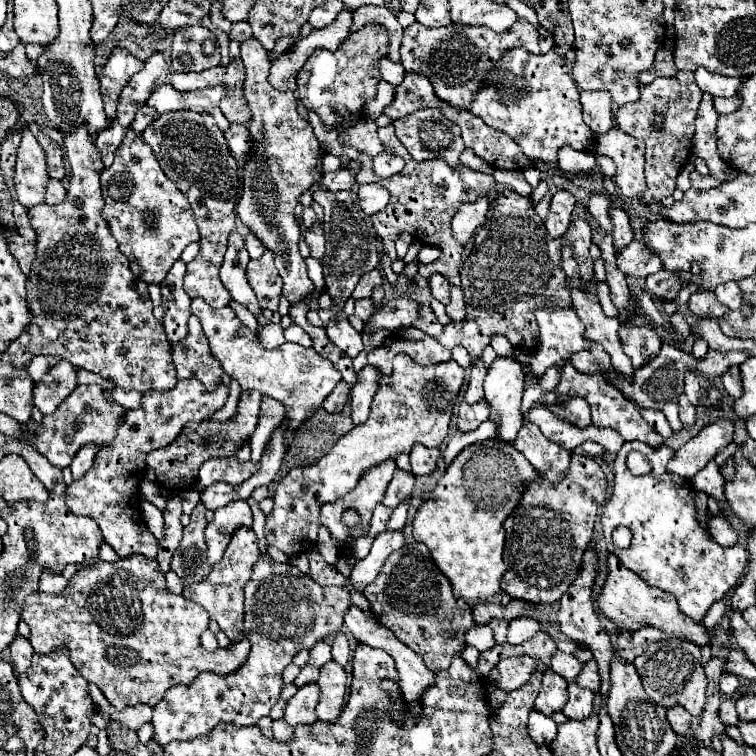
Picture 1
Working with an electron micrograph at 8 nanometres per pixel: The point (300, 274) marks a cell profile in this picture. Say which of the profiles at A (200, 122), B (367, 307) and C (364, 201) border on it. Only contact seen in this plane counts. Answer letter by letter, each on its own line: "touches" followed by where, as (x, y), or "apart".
A: touches (239, 191)
B: apart
C: apart

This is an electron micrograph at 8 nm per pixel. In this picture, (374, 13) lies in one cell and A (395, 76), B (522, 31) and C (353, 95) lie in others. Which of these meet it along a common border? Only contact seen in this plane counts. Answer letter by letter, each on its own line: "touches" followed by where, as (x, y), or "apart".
A: touches (392, 60)
B: touches (401, 45)
C: touches (384, 27)

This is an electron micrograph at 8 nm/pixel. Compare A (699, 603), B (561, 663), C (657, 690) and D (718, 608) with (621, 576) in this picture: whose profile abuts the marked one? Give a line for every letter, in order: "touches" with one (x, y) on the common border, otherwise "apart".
A: touches (655, 587)
B: apart
C: touches (684, 639)
D: touches (704, 627)

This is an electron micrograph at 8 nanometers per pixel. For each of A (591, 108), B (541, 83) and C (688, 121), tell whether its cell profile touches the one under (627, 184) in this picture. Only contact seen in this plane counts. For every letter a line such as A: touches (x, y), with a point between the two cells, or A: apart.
A: touches (606, 132)
B: touches (593, 145)
C: touches (643, 156)

